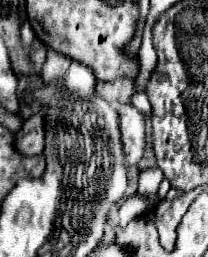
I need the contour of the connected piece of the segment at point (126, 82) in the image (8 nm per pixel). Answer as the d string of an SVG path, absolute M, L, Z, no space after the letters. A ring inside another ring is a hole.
M129 76L118 77L115 81L111 82L98 80L95 91L98 96L116 107L119 104L131 104L130 98L136 92L136 85Z

